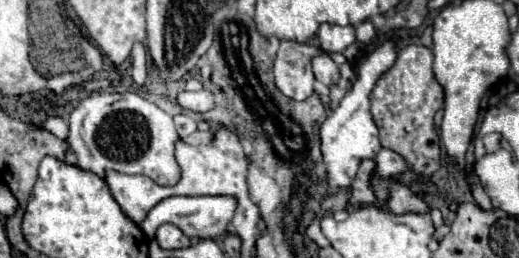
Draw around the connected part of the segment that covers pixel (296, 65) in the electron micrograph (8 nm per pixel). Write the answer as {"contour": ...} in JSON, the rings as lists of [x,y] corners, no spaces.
{"contour":[[[282,42],[278,50],[278,58],[274,62],[274,76],[278,90],[292,100],[306,100],[314,92],[314,74],[312,74],[312,58],[318,56],[318,46],[298,44],[298,42]]]}

